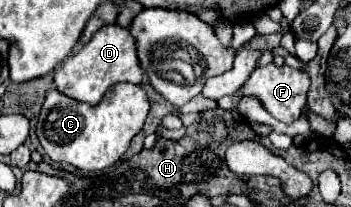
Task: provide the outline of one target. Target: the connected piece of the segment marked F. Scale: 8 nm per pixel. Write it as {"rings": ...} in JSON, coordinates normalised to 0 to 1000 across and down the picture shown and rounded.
{"rings":[[[766,304],[761,324],[726,333],[721,362],[709,372],[709,391],[698,401],[698,420],[687,440],[675,440],[675,459],[726,459],[783,575],[795,575],[806,594],[835,594],[852,575],[858,527],[869,517],[875,440],[880,440],[880,372],[863,343],[829,333],[818,314],[789,324],[789,314]]]}

